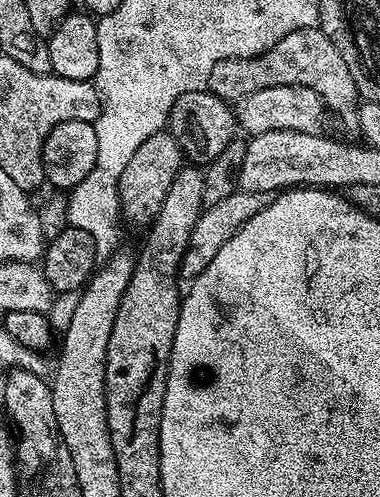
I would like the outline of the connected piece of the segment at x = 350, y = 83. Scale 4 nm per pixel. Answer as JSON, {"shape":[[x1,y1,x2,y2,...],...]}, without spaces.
{"shape":[[320,27,295,30,287,34,287,38,275,42,271,50,258,56,218,60,215,70,211,70,209,75,208,91,214,92,221,100,236,102,255,90,280,84,313,88,332,115,334,112,341,120,356,121,359,93,355,78,351,78,351,70,347,70,343,54,335,50,331,38,327,38,327,34]]}

